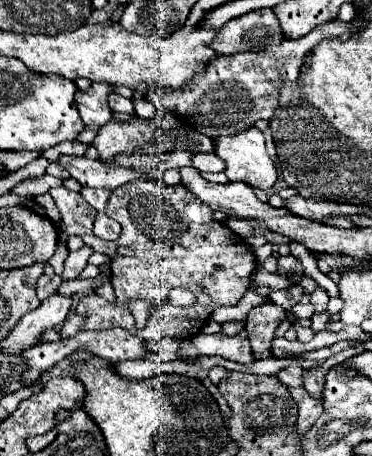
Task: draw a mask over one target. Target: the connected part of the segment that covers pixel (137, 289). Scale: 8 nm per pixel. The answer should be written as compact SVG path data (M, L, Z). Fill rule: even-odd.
M129 181L117 189L111 191L111 199L109 205L105 209L105 213L121 223L121 237L117 241L105 241L101 245L101 239L93 233L93 224L97 215L97 211L89 205L80 192L69 191L65 187L55 187L49 191L51 197L55 199L55 205L61 213L61 221L63 221L63 229L67 231L67 235L77 235L85 241L87 247L91 247L93 251L105 253L109 255L111 261L111 285L115 289L115 301L107 301L105 297L97 295L97 293L89 293L79 297L75 313L85 317L85 323L81 325L81 329L91 329L91 331L101 331L101 329L127 329L135 335L139 335L145 341L157 341L161 337L175 337L175 339L189 339L193 335L197 335L203 327L203 321L209 319L209 315L217 309L217 307L225 307L225 305L235 305L245 291L249 289L251 283L251 275L257 269L257 257L251 249L251 245L235 235L225 223L221 225L219 221L213 219L213 209L207 207L197 195L193 195L189 189L185 189L181 183L179 185L167 185L163 181ZM127 245L135 249L133 257L123 257L117 253L117 247ZM175 287L185 287L189 289L197 301L193 307L171 307L169 303L165 303L169 299L169 291ZM129 299L145 299L151 303L157 303L153 315L147 319L147 325L143 329L137 329L133 315L127 309L127 301Z

